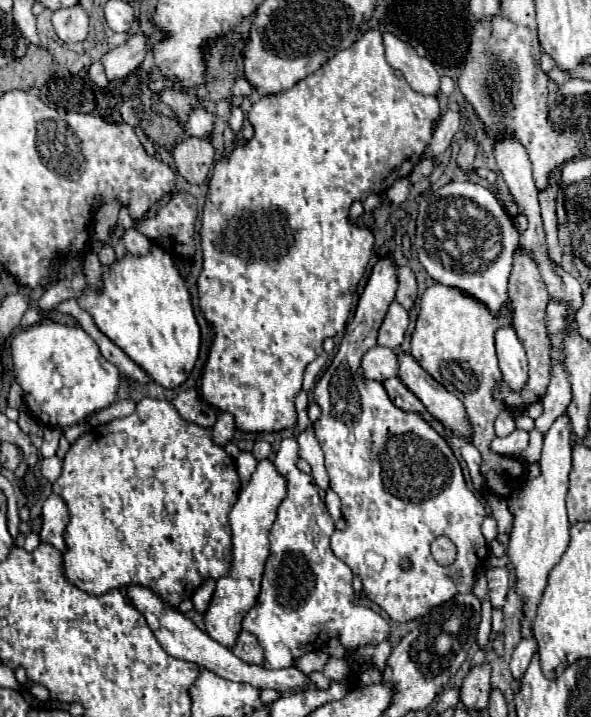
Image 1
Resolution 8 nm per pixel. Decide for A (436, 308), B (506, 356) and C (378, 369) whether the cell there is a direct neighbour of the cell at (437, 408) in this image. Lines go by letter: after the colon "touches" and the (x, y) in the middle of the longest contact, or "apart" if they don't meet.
A: touches (445, 389)
B: apart
C: touches (397, 363)

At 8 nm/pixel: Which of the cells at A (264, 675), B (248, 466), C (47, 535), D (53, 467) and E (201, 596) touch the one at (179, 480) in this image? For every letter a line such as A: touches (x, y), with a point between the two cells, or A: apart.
A: touches (153, 591)
B: touches (237, 474)
C: touches (68, 517)
D: touches (61, 471)
E: touches (202, 583)

